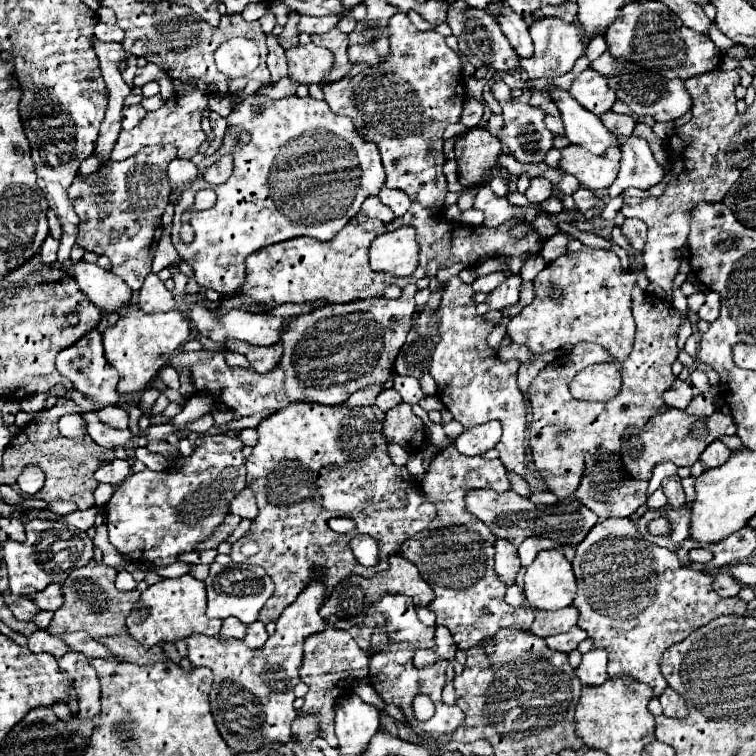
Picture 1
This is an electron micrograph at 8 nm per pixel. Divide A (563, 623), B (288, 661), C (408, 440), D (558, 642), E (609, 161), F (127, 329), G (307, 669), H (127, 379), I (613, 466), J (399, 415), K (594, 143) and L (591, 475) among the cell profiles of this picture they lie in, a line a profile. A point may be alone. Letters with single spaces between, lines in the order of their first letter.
A
B
C J
D
E
F H
G
I L
K

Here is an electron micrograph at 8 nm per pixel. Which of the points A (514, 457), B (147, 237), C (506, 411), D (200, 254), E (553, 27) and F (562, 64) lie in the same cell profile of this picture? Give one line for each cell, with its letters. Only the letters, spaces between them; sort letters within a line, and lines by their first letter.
A C
B
D
E F

